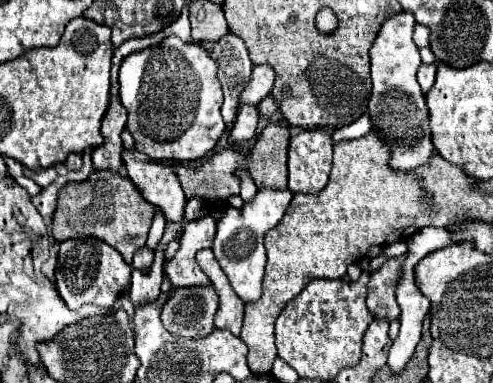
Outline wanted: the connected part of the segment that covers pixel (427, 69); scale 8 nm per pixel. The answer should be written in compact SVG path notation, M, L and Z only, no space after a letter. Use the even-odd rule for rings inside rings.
M421 64L421 68L417 70L417 80L419 80L423 92L427 92L433 86L435 72L437 72L437 66L435 64Z

